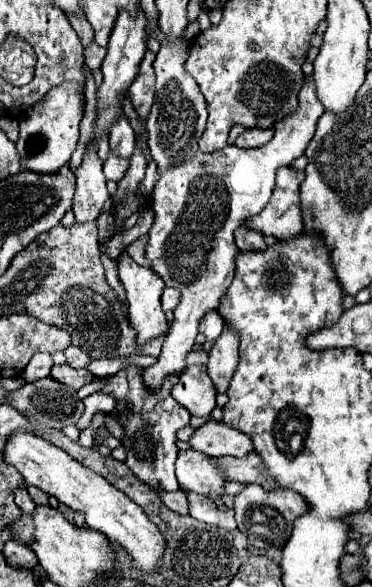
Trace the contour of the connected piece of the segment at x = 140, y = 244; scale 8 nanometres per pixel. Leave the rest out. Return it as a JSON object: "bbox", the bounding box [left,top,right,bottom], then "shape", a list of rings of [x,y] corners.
{"bbox":[126,235,150,267],"shape":[[[142,235],[140,239],[136,239],[134,243],[130,243],[130,245],[126,247],[126,253],[128,253],[138,265],[142,265],[142,267],[148,267],[148,265],[150,265],[150,263],[146,261],[146,241],[148,241],[148,237]]]}

